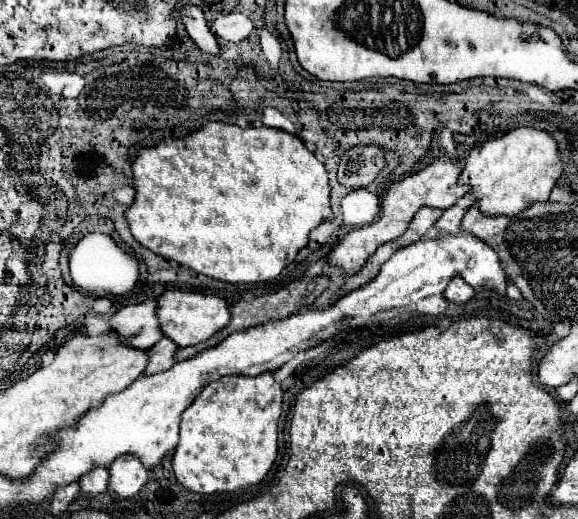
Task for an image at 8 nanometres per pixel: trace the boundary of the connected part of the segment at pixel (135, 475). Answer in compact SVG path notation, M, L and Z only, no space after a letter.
M132 455L118 457L110 467L110 481L108 481L108 493L114 501L132 499L140 487L148 481L150 471L140 463L140 459Z

